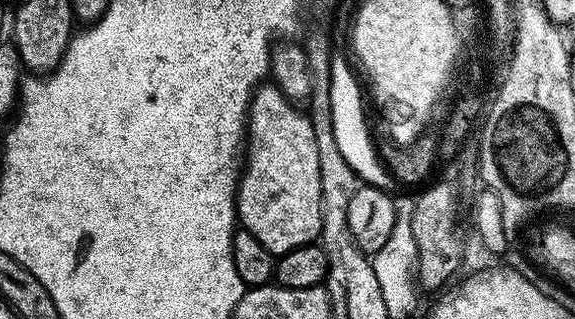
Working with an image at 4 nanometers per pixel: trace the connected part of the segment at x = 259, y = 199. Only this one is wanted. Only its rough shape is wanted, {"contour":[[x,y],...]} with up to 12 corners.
{"contour":[[264,83],[246,118],[239,224],[289,253],[322,231],[312,118]]}

